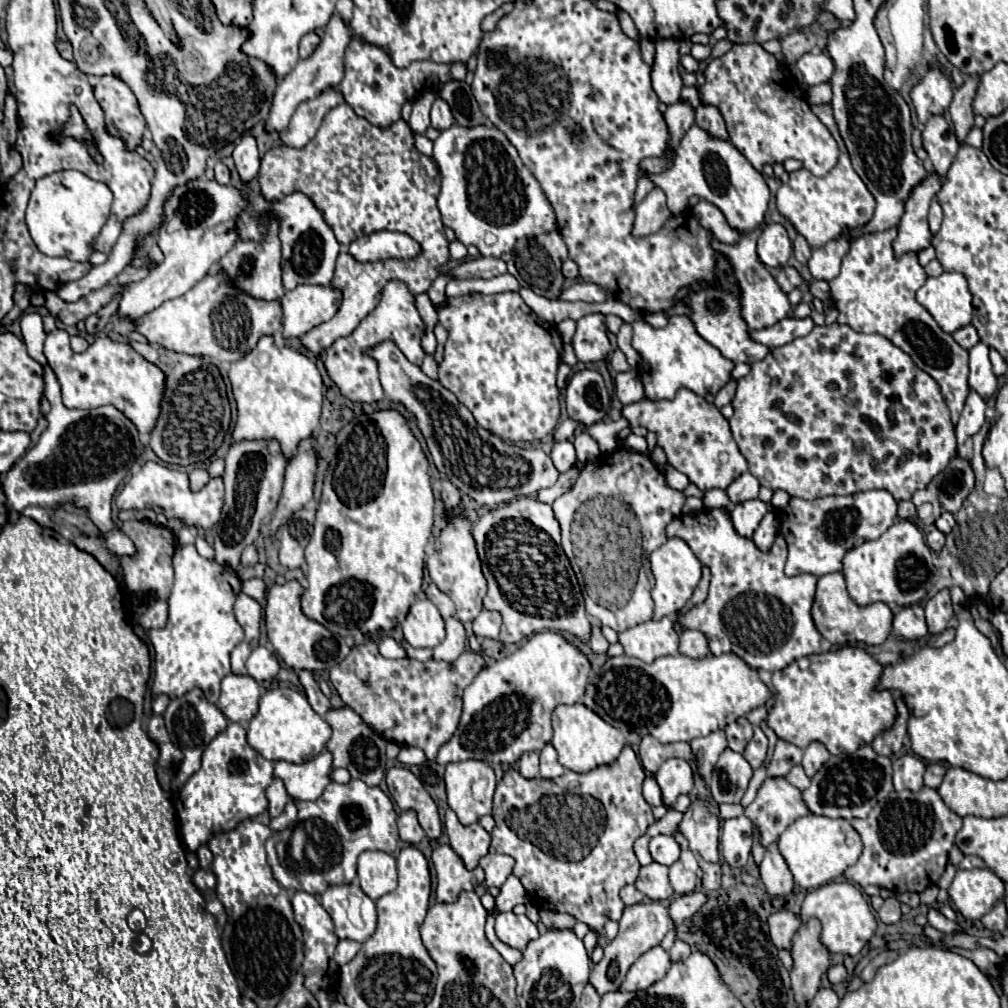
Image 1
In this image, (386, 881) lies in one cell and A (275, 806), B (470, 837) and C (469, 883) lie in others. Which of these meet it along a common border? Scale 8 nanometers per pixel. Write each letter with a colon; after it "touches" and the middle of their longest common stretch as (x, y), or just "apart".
A: apart
B: apart
C: apart

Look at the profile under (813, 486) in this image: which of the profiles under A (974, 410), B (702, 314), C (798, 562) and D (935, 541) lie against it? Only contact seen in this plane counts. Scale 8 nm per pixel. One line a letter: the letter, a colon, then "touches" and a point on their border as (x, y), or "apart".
A: touches (955, 434)
B: touches (761, 359)
C: touches (847, 494)
D: apart

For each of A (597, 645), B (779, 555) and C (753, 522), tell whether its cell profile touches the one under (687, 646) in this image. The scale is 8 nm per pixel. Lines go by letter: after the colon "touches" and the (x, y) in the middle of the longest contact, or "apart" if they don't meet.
A: apart
B: touches (704, 636)
C: apart

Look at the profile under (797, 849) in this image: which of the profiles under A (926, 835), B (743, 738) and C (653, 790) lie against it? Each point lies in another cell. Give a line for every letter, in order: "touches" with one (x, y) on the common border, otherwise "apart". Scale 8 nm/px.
A: touches (860, 851)
B: apart
C: apart

